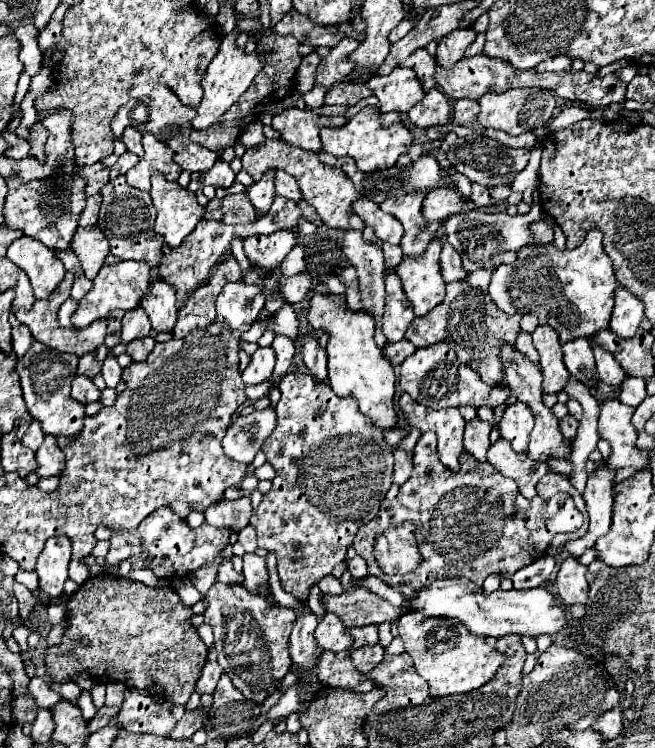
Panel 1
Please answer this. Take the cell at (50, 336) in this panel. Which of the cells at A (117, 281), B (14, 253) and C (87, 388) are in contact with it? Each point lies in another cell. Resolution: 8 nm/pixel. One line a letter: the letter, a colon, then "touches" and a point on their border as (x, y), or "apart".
A: touches (89, 324)
B: touches (54, 289)
C: apart

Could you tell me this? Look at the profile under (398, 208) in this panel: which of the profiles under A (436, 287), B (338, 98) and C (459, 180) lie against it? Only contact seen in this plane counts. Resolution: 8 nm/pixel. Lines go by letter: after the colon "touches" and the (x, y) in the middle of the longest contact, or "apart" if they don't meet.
A: touches (424, 251)
B: apart
C: apart

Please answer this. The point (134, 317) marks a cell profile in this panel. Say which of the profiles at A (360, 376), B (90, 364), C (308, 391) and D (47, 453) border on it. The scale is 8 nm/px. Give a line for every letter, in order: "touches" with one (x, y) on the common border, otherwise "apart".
A: apart
B: apart
C: apart
D: apart

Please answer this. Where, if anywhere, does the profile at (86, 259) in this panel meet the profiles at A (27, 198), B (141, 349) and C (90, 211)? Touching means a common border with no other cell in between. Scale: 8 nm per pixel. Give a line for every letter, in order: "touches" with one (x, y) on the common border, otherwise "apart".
A: touches (72, 238)
B: apart
C: touches (87, 226)

